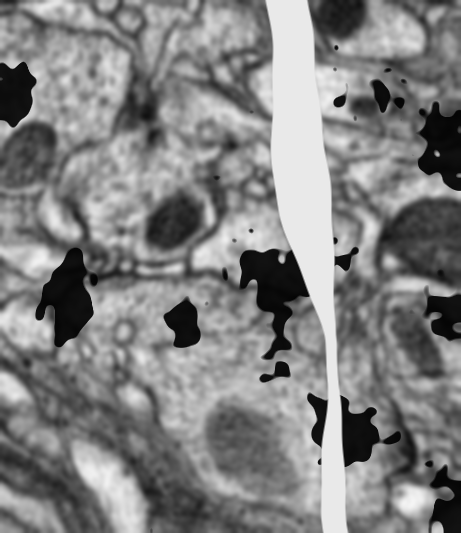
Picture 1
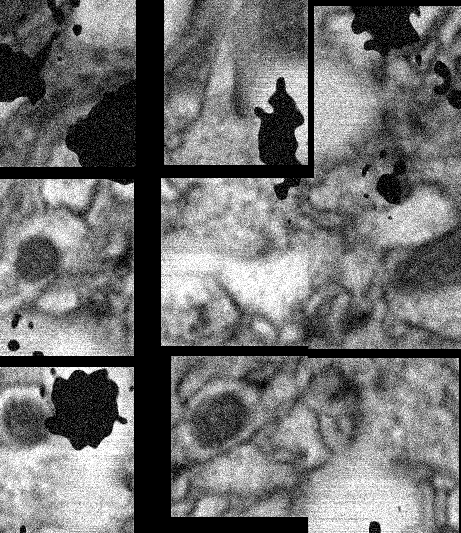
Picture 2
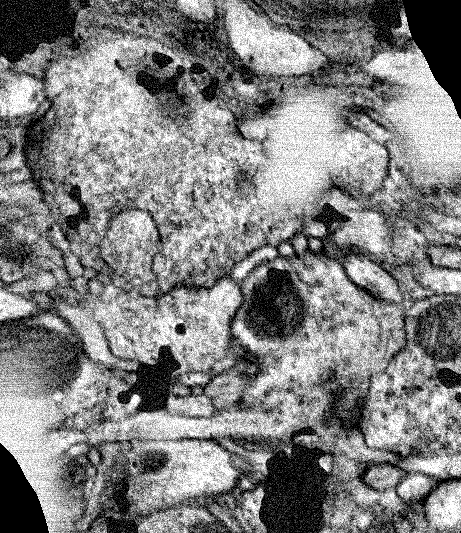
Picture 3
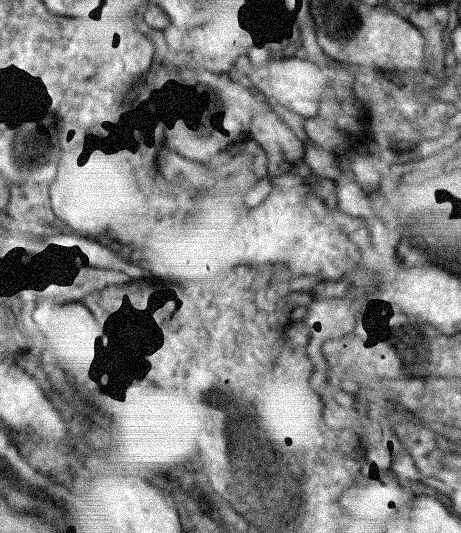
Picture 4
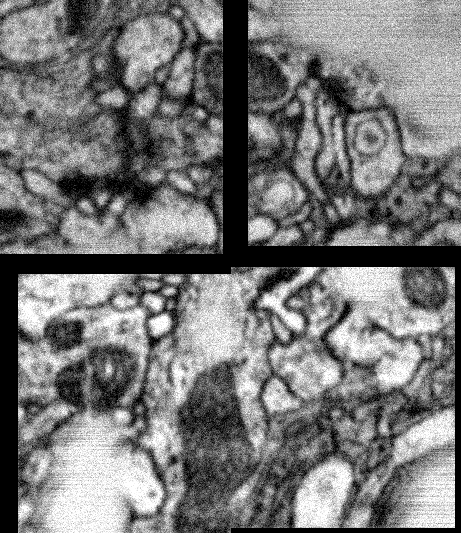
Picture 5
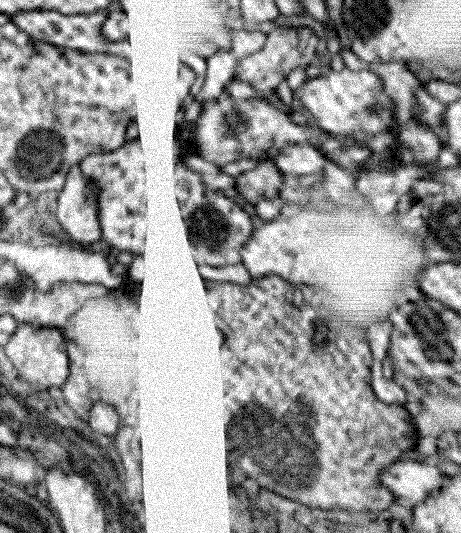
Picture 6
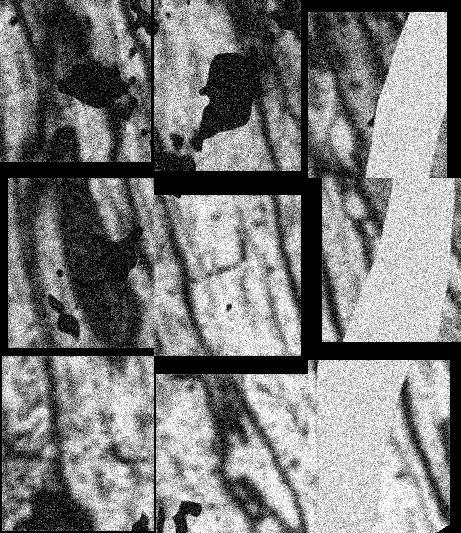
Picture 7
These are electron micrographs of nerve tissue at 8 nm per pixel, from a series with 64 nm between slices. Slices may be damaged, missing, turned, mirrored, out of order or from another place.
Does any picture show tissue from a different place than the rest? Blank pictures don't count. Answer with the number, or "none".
7

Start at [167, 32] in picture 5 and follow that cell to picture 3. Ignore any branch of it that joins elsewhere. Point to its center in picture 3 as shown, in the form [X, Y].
[156, 472]

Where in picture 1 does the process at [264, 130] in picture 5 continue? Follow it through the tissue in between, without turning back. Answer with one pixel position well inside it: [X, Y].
[234, 168]

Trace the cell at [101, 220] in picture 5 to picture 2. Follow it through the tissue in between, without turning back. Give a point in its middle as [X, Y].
[357, 267]

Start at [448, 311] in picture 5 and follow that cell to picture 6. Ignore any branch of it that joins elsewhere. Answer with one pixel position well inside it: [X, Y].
[9, 293]

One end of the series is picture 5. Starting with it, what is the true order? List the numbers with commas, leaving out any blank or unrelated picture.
5, 2, 4, 6, 1, 3

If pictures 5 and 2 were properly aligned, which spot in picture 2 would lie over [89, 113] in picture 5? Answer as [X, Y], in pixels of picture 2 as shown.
[339, 399]

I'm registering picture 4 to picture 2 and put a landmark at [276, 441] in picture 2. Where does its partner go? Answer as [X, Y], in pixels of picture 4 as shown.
[248, 67]

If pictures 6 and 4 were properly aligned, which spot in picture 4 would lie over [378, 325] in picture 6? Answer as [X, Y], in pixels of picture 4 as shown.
[340, 338]

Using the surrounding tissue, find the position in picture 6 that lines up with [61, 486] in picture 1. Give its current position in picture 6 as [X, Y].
[33, 509]

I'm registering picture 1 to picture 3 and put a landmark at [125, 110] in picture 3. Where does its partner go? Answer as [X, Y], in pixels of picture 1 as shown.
[302, 441]

